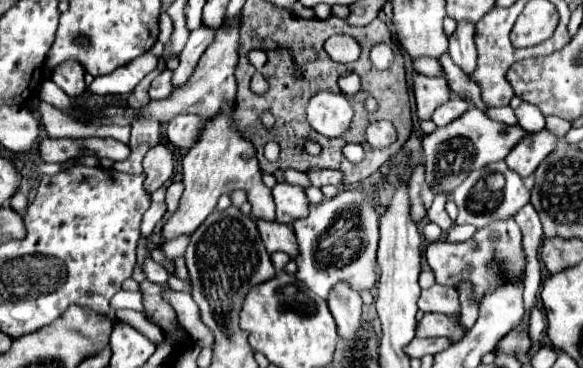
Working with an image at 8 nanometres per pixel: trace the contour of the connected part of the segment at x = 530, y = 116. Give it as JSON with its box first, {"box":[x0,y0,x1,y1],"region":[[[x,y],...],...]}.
{"box":[516,103,546,131],"region":[[[522,103],[516,109],[516,115],[518,115],[518,125],[522,125],[522,129],[526,129],[526,131],[542,131],[546,127],[542,111],[538,111],[538,107],[534,107],[534,105]]]}

